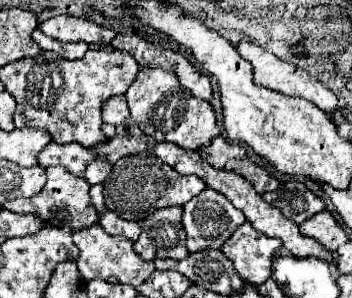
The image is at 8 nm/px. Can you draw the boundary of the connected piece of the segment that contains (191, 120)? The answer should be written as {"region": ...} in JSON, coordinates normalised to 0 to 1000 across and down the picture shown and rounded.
{"region":[[[401,228],[389,268],[361,302],[361,342],[372,369],[378,409],[446,477],[491,477],[520,503],[565,503],[599,477],[599,463],[622,456],[628,436],[616,423],[616,396],[594,342],[554,329],[531,295],[520,295],[497,248],[469,235],[423,235]]]}

